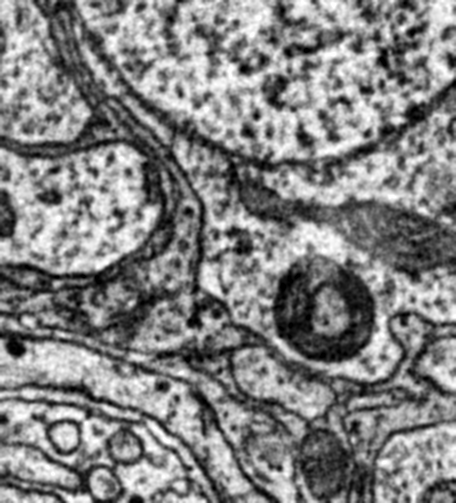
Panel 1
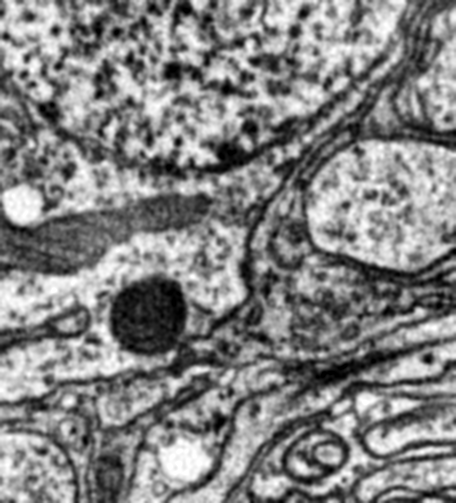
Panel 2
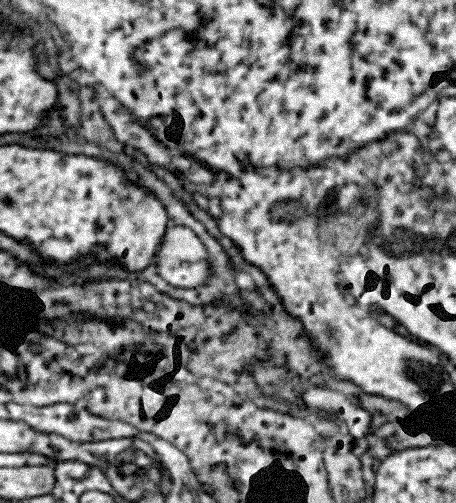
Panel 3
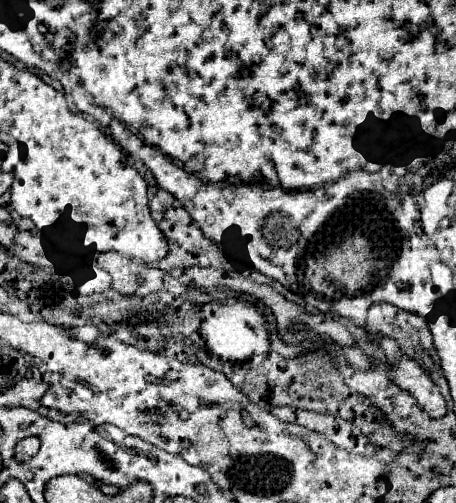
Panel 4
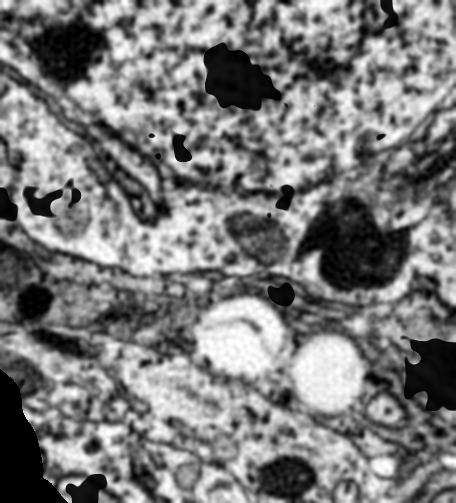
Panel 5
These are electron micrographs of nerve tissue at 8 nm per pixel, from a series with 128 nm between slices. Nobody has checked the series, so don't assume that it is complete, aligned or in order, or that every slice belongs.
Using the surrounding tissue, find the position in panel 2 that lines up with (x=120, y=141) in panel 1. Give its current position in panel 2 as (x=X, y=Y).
(x=349, y=138)

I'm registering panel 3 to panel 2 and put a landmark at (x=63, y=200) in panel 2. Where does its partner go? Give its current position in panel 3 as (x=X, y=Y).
(x=397, y=193)

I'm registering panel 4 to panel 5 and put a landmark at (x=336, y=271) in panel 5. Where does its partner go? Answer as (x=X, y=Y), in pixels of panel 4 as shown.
(x=322, y=274)

